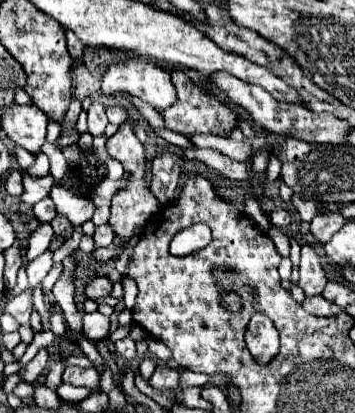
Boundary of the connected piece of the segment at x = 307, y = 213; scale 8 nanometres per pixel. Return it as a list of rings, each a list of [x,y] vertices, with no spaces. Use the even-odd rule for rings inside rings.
[[[297,195],[293,197],[293,207],[299,211],[299,215],[301,215],[303,221],[311,221],[317,213],[325,211],[325,209],[321,209],[319,203],[315,203],[315,201],[307,201],[307,199],[299,199]]]

